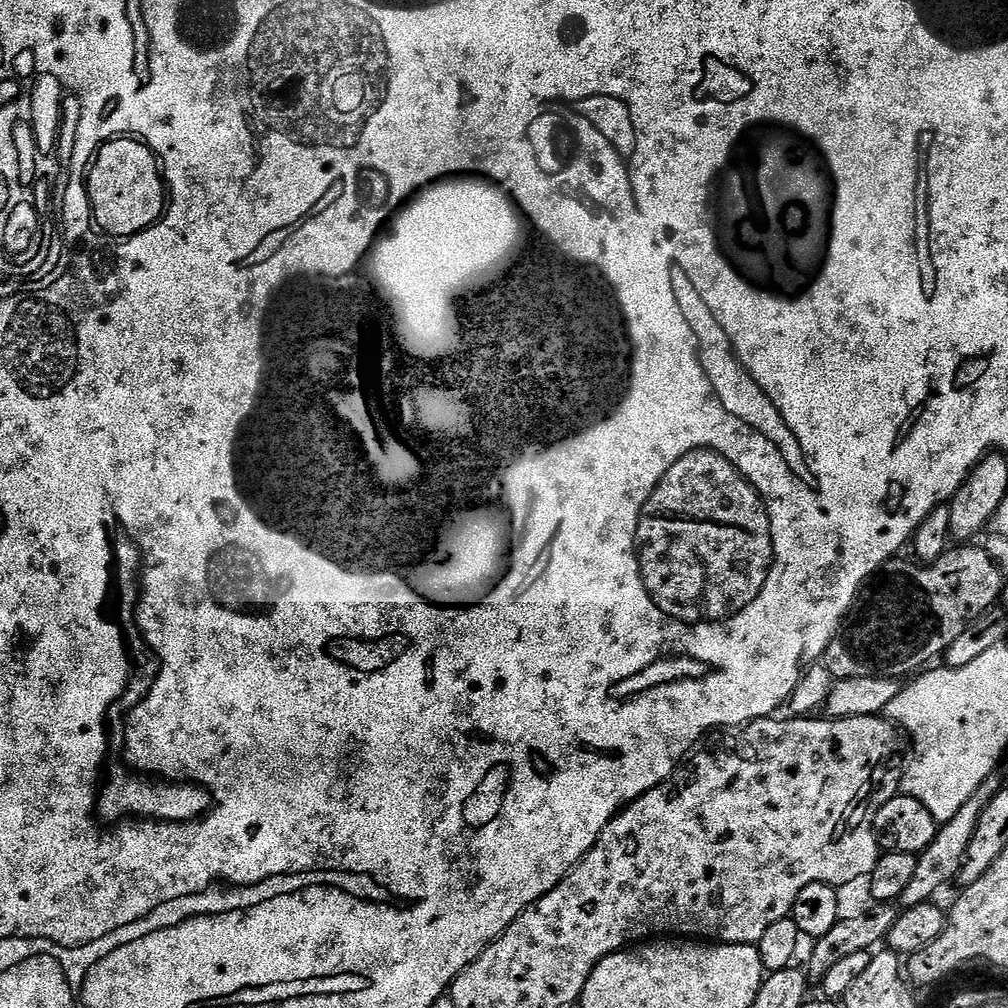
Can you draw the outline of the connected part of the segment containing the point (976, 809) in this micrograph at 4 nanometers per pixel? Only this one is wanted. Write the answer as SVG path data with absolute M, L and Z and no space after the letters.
M996 778L988 780L976 791L974 798L970 798L970 802L966 802L966 806L962 806L962 810L958 810L958 814L954 814L954 818L950 818L950 822L937 827L934 842L930 842L930 846L926 846L926 850L919 853L914 879L906 885L906 890L902 890L898 901L901 909L913 908L919 904L935 901L936 895L951 880L955 881L959 877L960 867L968 858L970 838L974 836L974 830L978 828L978 818L982 818L982 810L986 810L986 806L990 806L994 794L998 794L1001 790L1002 784L998 780Z

